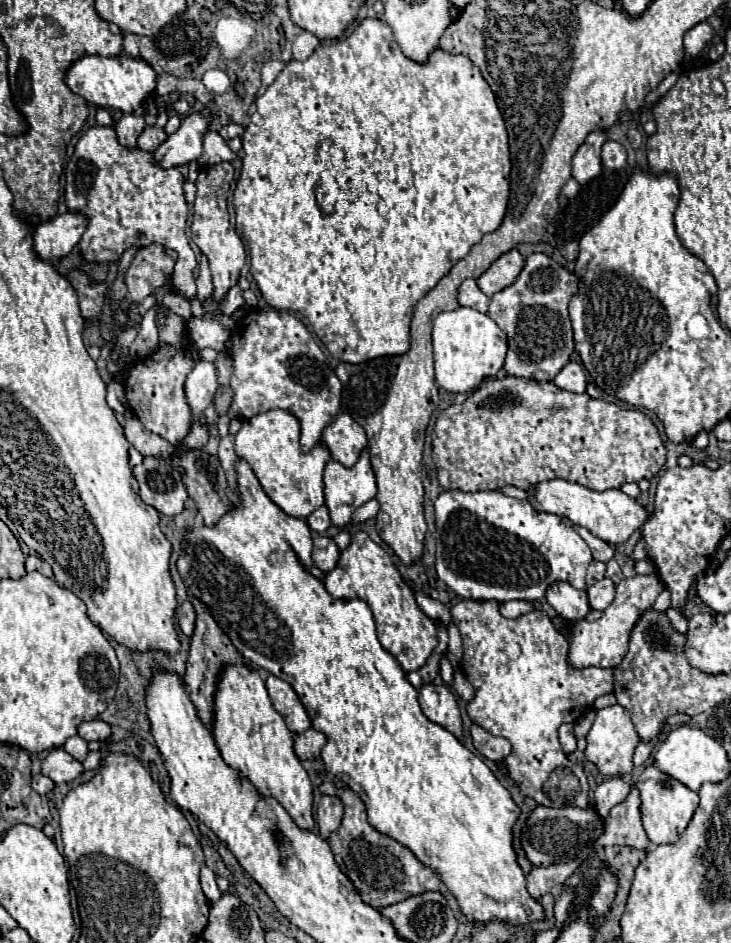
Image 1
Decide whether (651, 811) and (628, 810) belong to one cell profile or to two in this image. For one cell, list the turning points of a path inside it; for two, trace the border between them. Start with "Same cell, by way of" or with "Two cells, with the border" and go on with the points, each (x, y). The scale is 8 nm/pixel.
Two cells, with the border (635, 786), (638, 787), (641, 800), (640, 812), (642, 824), (644, 830), (646, 831), (646, 834), (648, 835), (648, 838), (651, 840), (652, 846)

